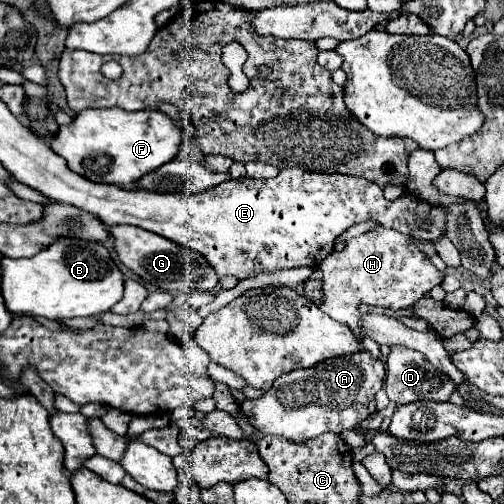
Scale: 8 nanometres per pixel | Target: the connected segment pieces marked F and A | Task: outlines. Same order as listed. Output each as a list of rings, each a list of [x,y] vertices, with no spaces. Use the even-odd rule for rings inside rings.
[[[119,107],[89,109],[89,111],[81,111],[69,125],[59,127],[59,133],[51,137],[49,145],[57,155],[61,155],[67,161],[71,171],[81,173],[89,181],[113,183],[113,185],[131,185],[131,183],[139,181],[145,173],[171,161],[179,153],[181,145],[192,143],[195,127],[190,121],[189,113],[184,112],[184,115],[186,115],[186,124],[180,128],[165,113],[153,111],[153,109],[149,109],[149,111],[125,111]]]
[[[359,351],[357,355],[329,359],[309,369],[283,373],[263,397],[245,399],[239,403],[239,409],[257,431],[279,435],[293,443],[305,443],[327,431],[339,435],[343,429],[353,429],[375,413],[375,393],[383,387],[383,379],[383,361],[373,359],[367,351]]]

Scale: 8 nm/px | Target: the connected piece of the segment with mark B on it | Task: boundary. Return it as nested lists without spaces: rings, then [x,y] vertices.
[[[59,237],[49,247],[41,249],[37,255],[29,259],[1,259],[1,291],[5,305],[15,315],[31,315],[31,317],[45,317],[55,321],[65,321],[71,317],[87,317],[87,315],[101,315],[109,311],[123,295],[123,275],[109,257],[109,251],[95,241],[75,239],[75,237]]]

